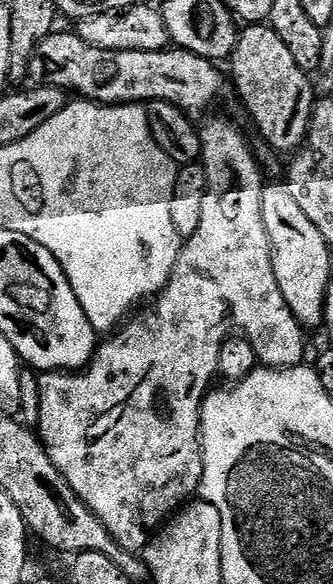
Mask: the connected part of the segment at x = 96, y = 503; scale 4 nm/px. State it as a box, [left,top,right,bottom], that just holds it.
[37,117,305,554]

